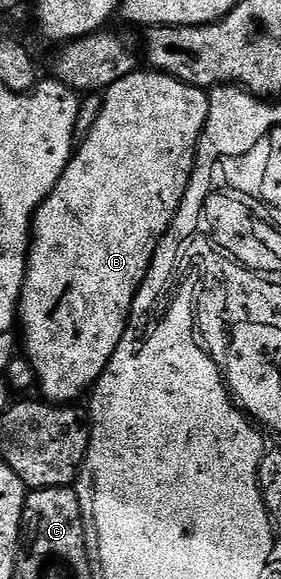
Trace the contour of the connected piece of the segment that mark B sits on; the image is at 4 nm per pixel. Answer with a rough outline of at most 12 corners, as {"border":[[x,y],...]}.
{"border":[[102,93],[31,222],[21,348],[44,401],[121,346],[208,93]]}

